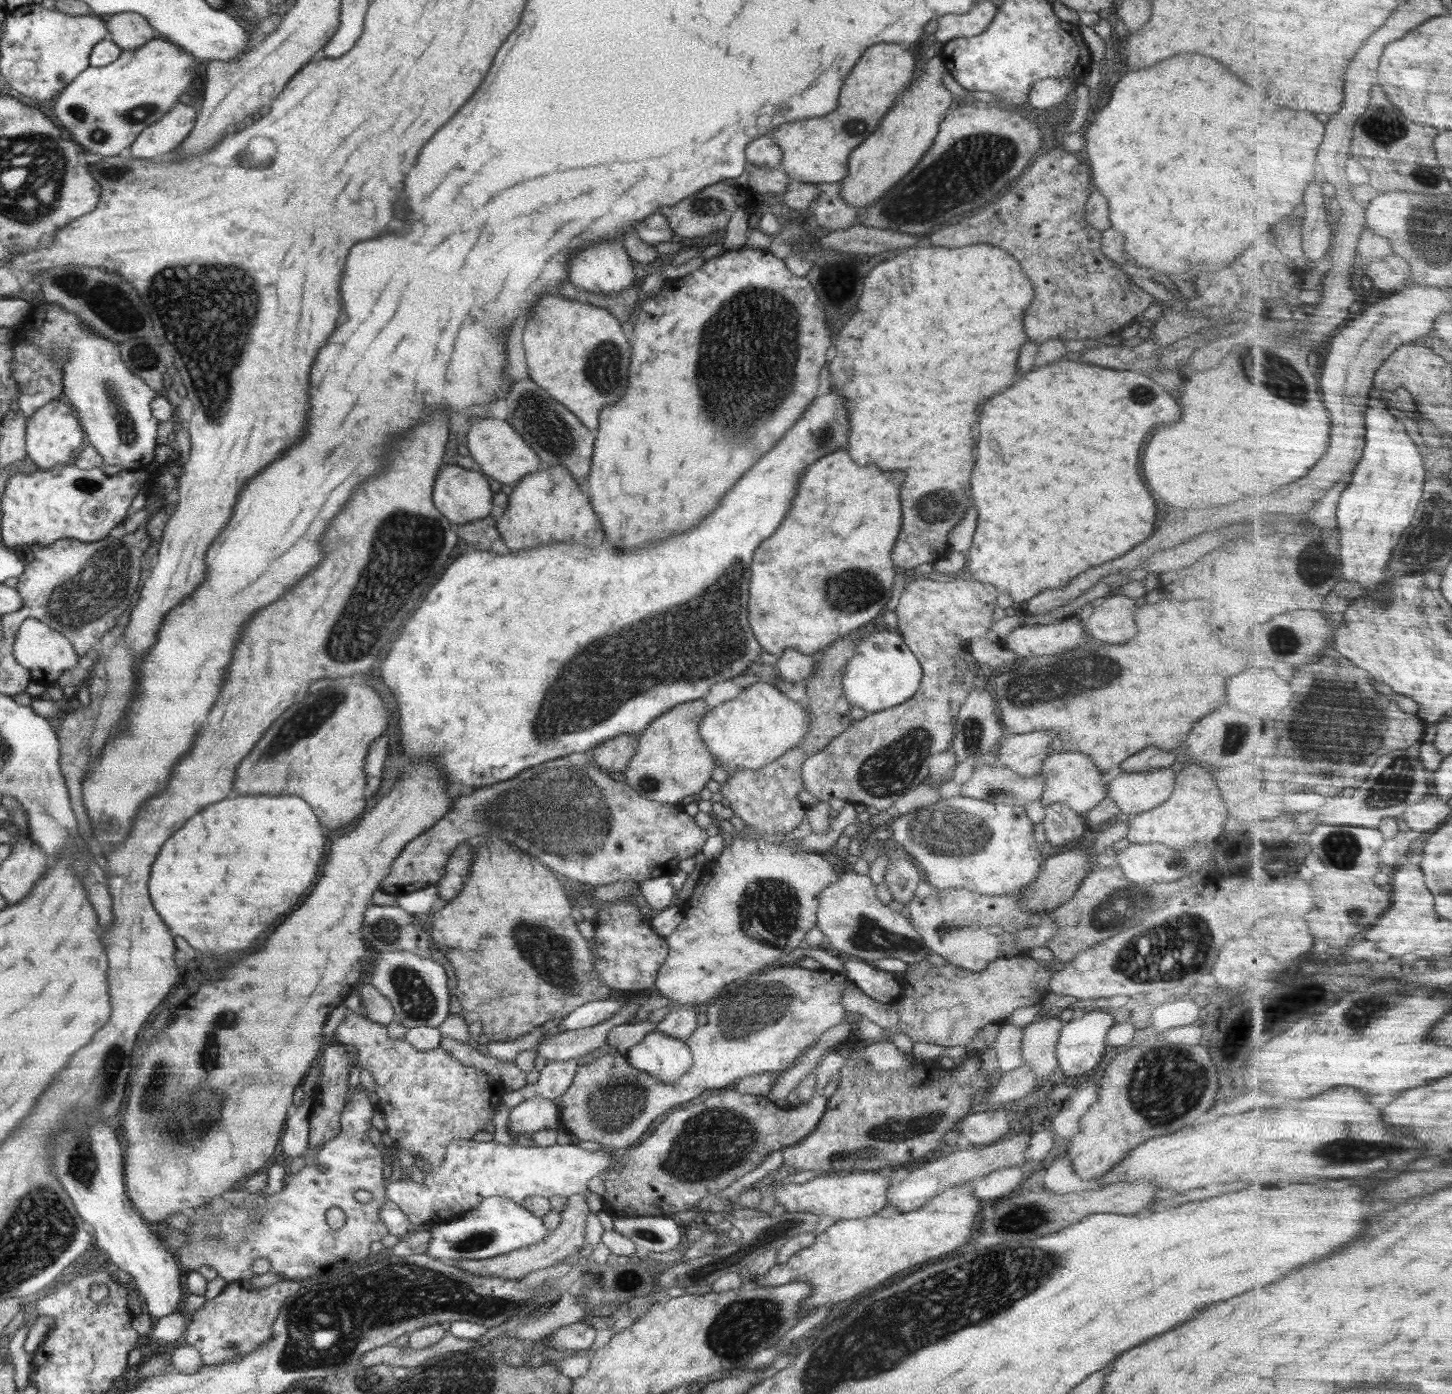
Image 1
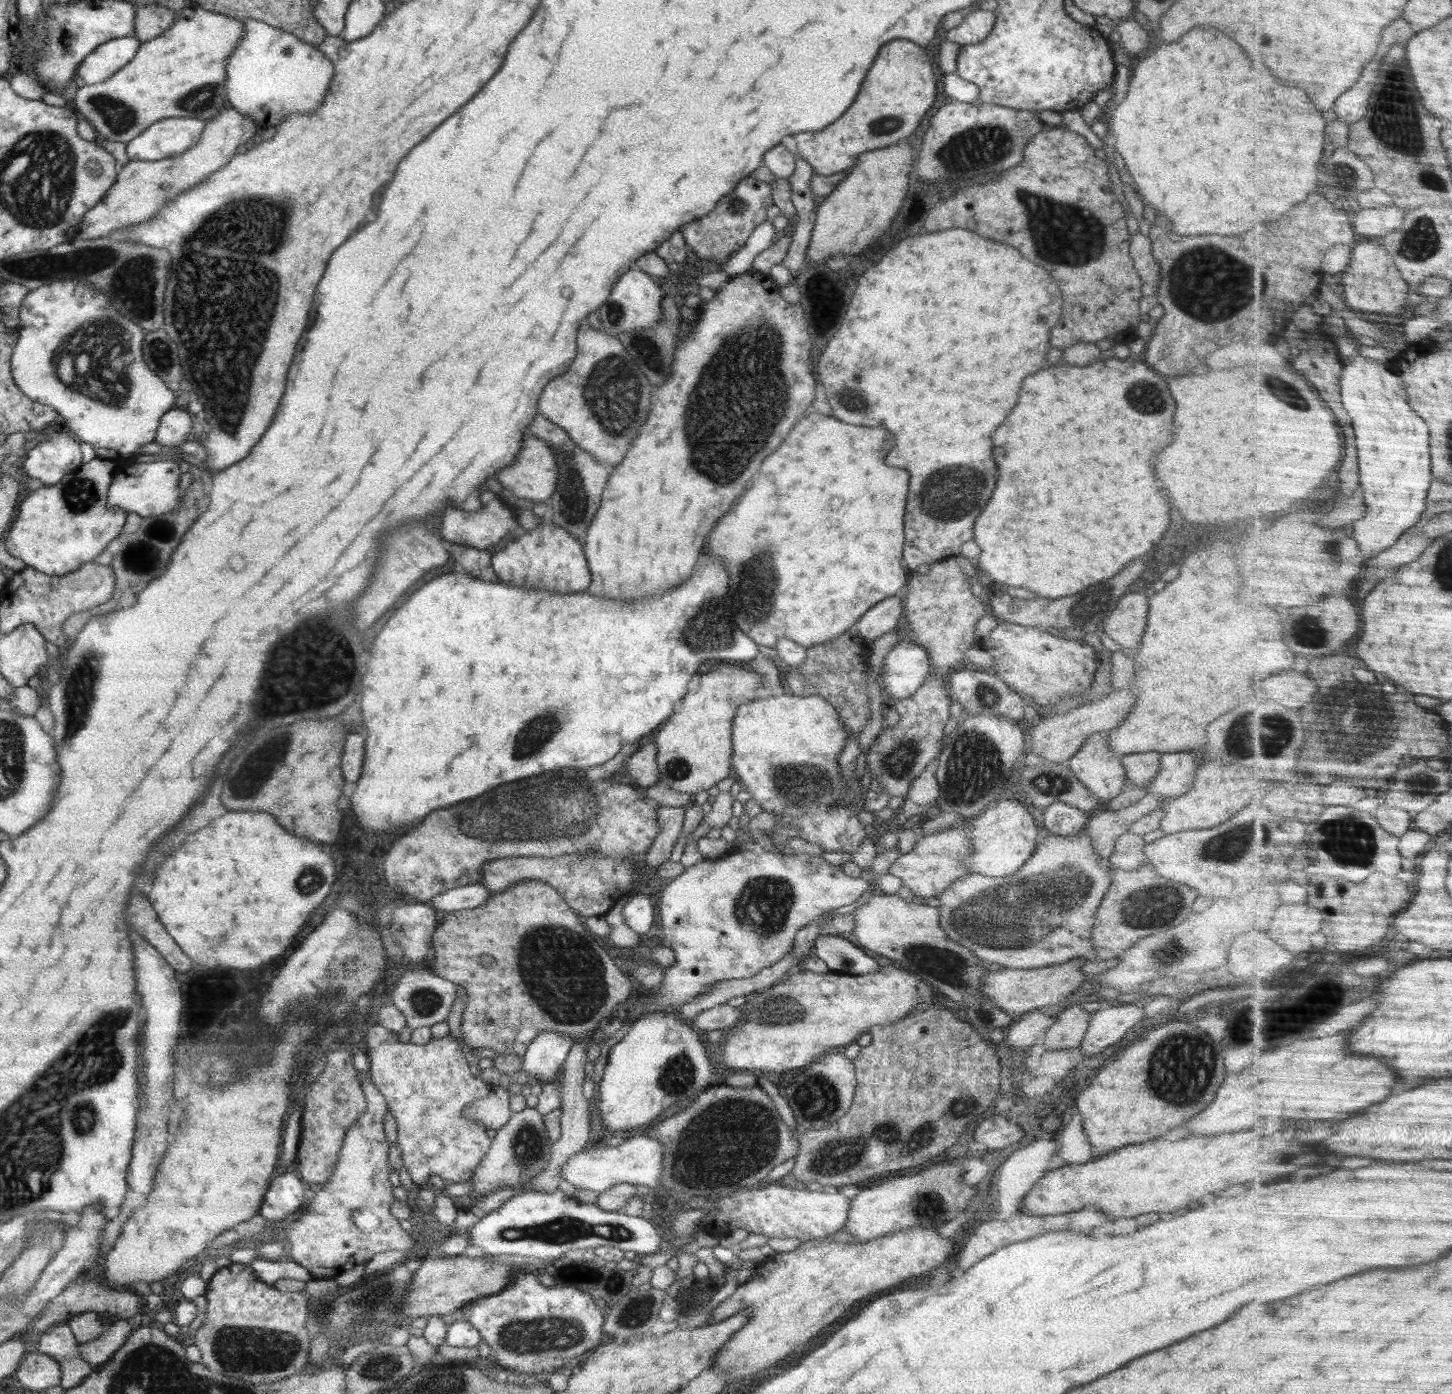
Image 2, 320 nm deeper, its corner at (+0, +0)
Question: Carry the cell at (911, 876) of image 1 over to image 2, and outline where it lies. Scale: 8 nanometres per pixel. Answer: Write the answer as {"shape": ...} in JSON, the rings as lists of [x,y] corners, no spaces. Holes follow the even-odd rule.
{"shape":[[[959,824],[930,835],[917,837],[915,845],[906,854],[900,854],[890,866],[888,873],[902,880],[902,885],[910,888],[917,900],[925,901],[938,897],[959,878],[969,874],[965,869],[965,858],[971,853],[971,838]]]}

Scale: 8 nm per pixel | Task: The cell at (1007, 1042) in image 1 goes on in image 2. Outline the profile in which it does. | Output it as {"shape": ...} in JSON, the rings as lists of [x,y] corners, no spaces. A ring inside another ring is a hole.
{"shape":[[[1038,1009],[1028,1011],[1006,1029],[1004,1043],[1019,1050],[1028,1049],[1041,1042],[1043,1034],[1054,1022],[1055,1019]]]}

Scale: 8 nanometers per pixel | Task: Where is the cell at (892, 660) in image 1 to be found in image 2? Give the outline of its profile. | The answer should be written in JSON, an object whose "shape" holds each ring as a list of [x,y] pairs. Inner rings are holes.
{"shape":[[[909,636],[888,652],[884,661],[884,683],[892,702],[910,698],[930,675],[927,650]]]}

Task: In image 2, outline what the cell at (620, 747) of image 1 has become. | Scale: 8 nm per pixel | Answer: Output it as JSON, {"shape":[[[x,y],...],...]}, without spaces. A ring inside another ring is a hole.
{"shape":[[[653,743],[646,744],[634,752],[626,762],[626,770],[636,785],[649,788],[660,782],[659,768],[656,762],[657,748]]]}

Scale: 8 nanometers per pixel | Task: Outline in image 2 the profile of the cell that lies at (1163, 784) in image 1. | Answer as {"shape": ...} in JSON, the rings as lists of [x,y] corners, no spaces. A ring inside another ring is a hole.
{"shape":[[[1190,751],[1161,753],[1161,768],[1145,790],[1166,801],[1186,793],[1193,786],[1199,765]]]}

